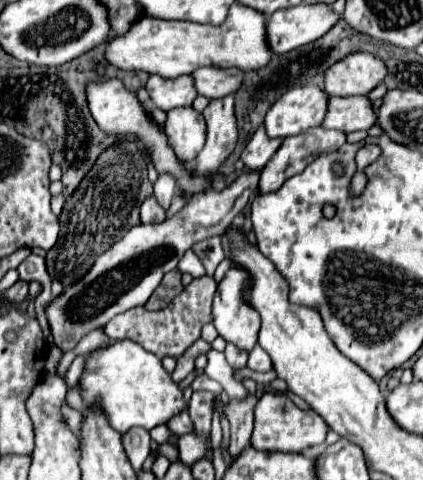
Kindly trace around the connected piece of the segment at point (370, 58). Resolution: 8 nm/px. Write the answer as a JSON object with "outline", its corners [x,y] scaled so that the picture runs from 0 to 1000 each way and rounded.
{"outline":[[[846,106],[771,148],[771,190],[790,202],[870,198],[913,160],[913,131],[884,110]]]}

